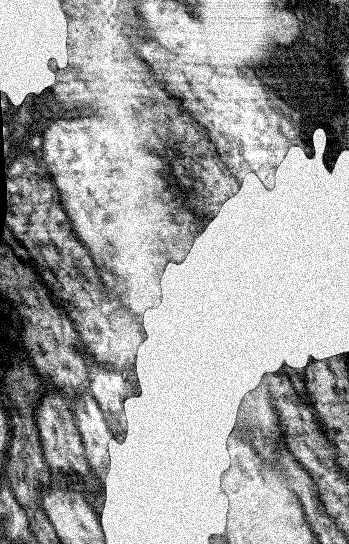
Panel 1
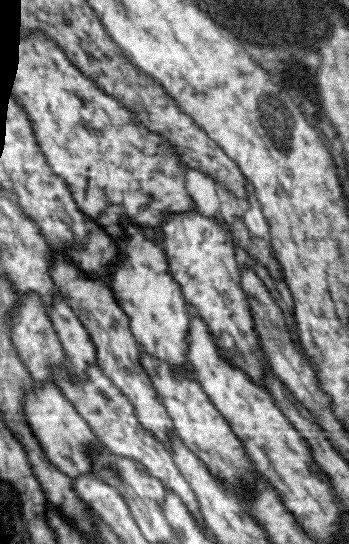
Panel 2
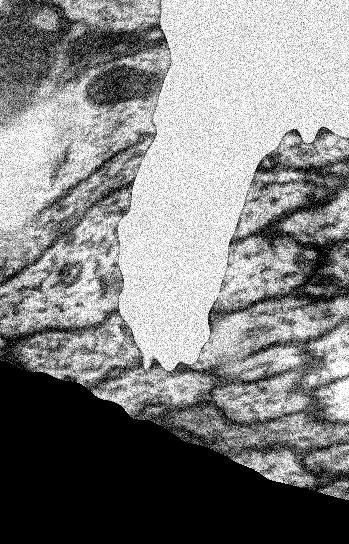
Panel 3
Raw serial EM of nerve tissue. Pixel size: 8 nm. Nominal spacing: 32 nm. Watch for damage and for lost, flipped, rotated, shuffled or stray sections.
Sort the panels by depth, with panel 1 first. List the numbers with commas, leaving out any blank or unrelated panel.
1, 2, 3

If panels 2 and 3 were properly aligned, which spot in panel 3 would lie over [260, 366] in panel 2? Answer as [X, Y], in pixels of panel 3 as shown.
[338, 172]

